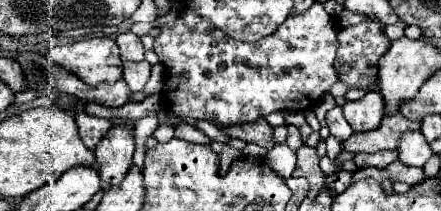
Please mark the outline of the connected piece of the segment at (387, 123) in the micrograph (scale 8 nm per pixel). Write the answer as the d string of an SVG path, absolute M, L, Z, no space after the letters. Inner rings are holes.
M391 114L383 118L383 124L377 130L353 134L343 142L347 152L379 152L379 150L395 150L395 144L403 132L419 130L419 122L405 118L403 114Z

